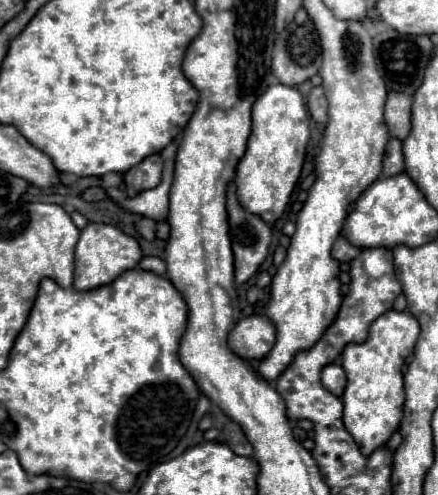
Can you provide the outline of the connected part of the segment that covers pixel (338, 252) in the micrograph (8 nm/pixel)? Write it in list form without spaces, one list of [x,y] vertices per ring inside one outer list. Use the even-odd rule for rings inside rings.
[[[341,235],[339,239],[337,239],[337,243],[335,243],[335,247],[333,247],[333,257],[337,259],[337,261],[351,261],[351,259],[355,259],[355,255],[359,255],[359,247],[355,247],[355,245],[351,245],[347,239],[345,239],[345,235]]]

